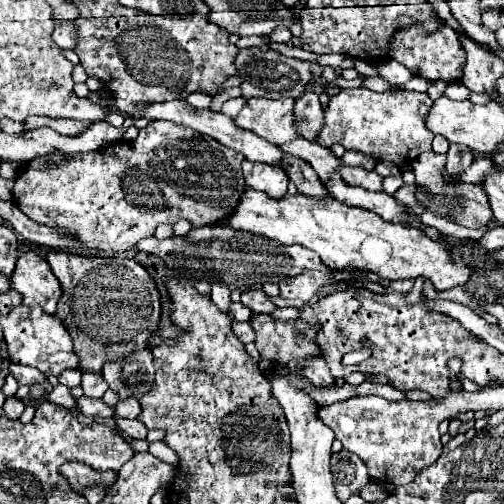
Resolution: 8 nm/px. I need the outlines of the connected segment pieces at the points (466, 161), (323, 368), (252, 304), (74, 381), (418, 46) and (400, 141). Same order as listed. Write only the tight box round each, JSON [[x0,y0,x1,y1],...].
[[447,145,473,175],[301,359,335,387],[241,289,277,313],[59,369,81,387],[391,23,465,83],[315,87,433,165]]

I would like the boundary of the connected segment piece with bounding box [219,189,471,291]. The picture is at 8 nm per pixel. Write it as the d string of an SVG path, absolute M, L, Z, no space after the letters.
M245 189L235 213L231 213L227 221L219 221L219 227L263 235L281 245L303 245L315 251L329 269L363 269L377 273L381 279L415 279L423 275L437 291L465 285L471 277L471 269L465 261L453 259L443 245L419 233L419 229L383 221L379 215L341 203L331 195L307 197L287 193L281 201L275 201L267 197L267 193Z

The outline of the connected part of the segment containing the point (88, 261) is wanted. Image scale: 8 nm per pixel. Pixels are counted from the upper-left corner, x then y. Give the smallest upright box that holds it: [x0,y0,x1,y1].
[45,251,161,373]

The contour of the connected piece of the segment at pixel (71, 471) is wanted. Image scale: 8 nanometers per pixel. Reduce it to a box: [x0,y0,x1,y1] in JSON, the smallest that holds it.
[59,461,117,493]

